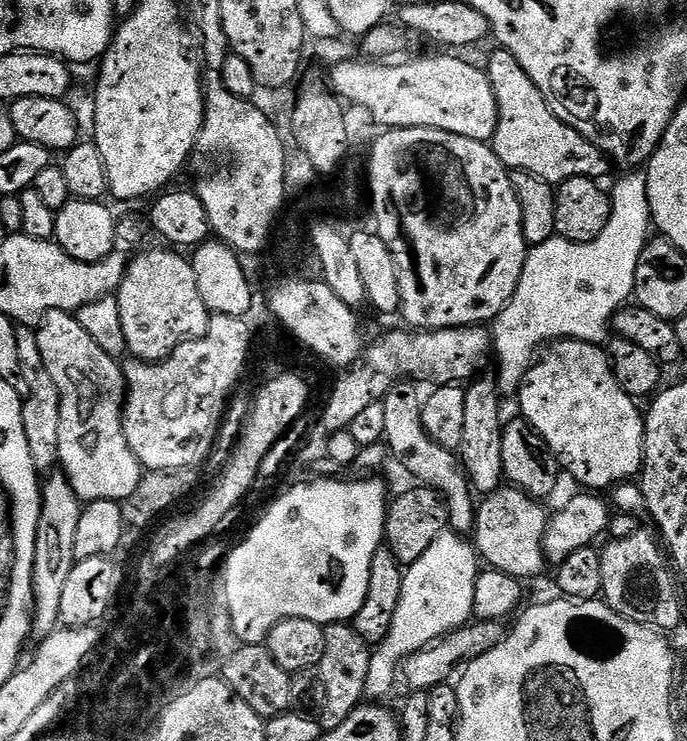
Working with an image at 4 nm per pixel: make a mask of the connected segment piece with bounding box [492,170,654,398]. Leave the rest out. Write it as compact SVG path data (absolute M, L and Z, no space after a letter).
M632 170L627 174L629 176L624 176L617 182L616 189L611 189L610 222L606 224L606 230L602 230L602 234L598 234L594 242L579 244L554 235L529 251L518 290L514 292L514 298L510 298L510 302L496 317L492 328L494 364L496 360L497 366L500 367L498 387L501 397L515 397L519 393L520 384L536 363L538 353L549 342L581 340L587 344L603 345L609 339L610 325L616 313L633 299L636 290L638 258L642 258L642 250L648 245L650 239L648 231L653 231L654 225L652 207L648 201L647 175L640 170Z

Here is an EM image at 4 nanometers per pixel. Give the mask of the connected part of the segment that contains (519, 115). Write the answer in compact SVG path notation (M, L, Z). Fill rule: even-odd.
M496 50L486 63L486 71L496 85L496 100L500 106L500 124L490 147L505 168L528 172L553 186L559 186L570 178L601 178L607 174L609 157L581 132L556 117L548 105L548 96L525 74L510 53Z

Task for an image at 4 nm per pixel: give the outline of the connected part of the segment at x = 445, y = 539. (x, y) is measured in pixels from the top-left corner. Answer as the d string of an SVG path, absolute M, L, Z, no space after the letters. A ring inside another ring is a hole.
M446 530L434 538L434 543L418 562L407 565L402 582L402 594L398 598L398 610L394 610L394 622L386 638L375 645L369 658L369 674L366 675L366 696L372 702L384 702L392 692L404 659L428 648L435 640L465 627L474 616L474 586L478 575L478 553L463 535ZM428 604L436 608L437 620L424 617Z

